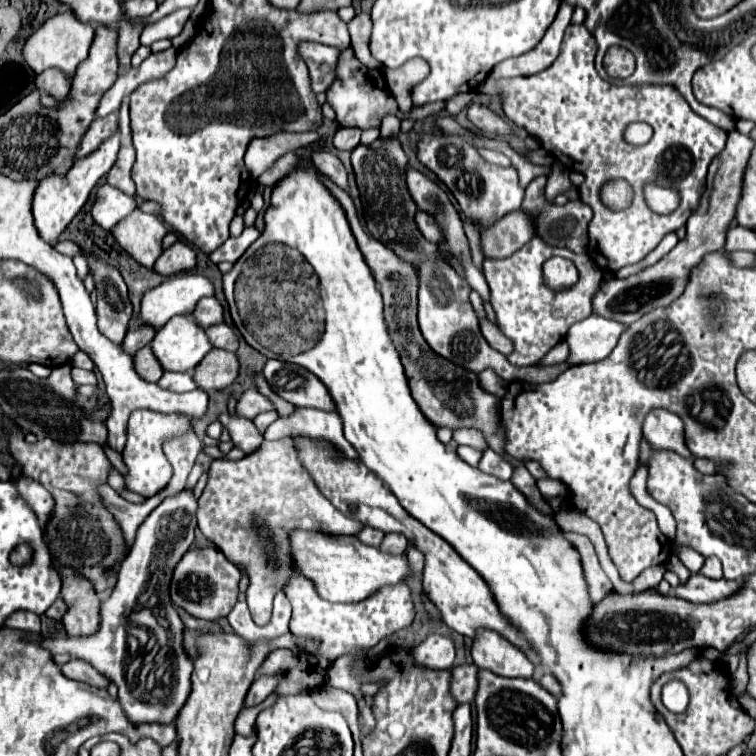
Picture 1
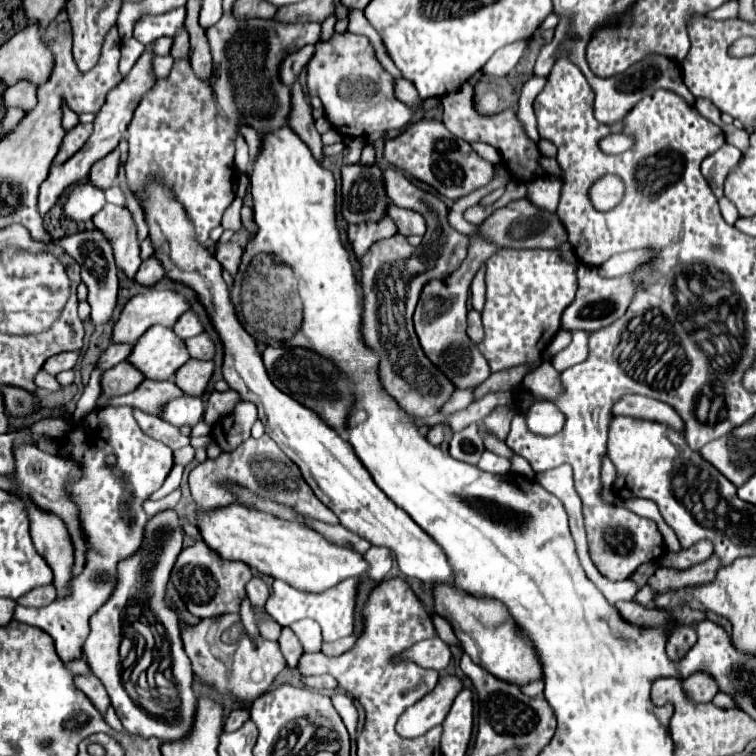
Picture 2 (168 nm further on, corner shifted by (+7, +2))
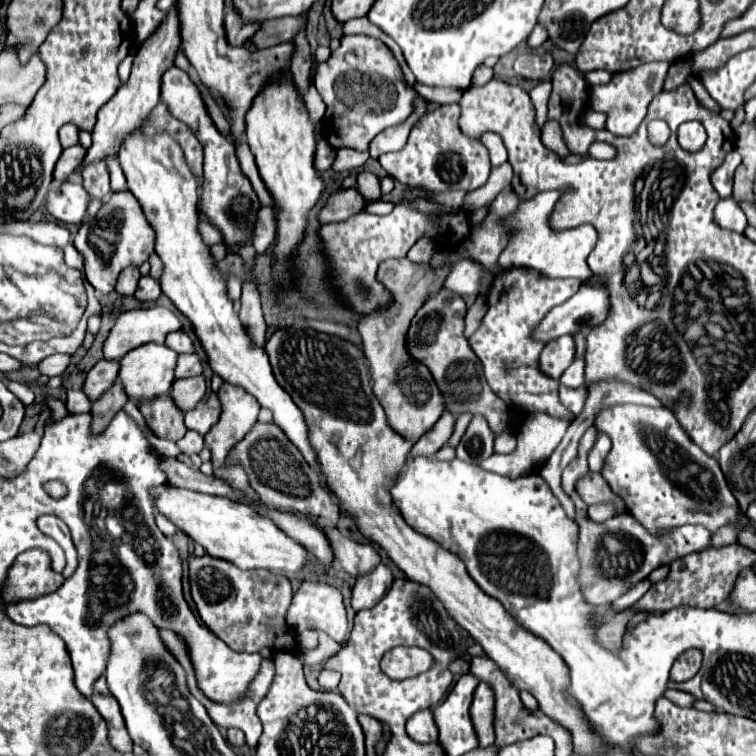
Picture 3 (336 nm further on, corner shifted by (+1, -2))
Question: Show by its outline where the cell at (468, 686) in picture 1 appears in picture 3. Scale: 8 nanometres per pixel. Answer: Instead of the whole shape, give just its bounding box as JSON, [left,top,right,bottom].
[407,709,437,743]

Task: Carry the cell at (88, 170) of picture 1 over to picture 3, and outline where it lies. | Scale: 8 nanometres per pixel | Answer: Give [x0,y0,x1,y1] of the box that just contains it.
[83,7,181,165]

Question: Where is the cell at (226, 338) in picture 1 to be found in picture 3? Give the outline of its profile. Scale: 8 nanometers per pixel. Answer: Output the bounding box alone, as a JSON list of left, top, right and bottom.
[175,353,203,377]

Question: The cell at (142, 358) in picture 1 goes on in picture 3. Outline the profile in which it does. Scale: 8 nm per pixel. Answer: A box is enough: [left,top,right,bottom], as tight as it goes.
[91,379,129,433]

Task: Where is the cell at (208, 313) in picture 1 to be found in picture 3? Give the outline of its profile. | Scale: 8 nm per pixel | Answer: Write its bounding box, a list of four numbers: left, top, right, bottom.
[165,329,195,353]

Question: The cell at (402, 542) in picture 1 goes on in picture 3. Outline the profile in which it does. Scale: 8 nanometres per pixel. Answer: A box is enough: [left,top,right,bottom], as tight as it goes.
[351,563,393,611]

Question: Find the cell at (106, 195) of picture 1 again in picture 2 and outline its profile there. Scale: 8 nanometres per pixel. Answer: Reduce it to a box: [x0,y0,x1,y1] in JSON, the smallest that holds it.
[63,183,105,221]

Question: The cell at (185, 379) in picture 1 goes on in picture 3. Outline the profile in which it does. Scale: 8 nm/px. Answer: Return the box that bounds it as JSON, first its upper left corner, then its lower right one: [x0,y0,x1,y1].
[137,395,187,441]

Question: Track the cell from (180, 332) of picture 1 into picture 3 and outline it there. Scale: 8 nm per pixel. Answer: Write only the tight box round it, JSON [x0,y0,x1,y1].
[119,343,179,401]

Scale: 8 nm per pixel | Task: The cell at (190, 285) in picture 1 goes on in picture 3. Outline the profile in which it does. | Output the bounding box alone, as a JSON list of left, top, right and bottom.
[103,305,181,359]

